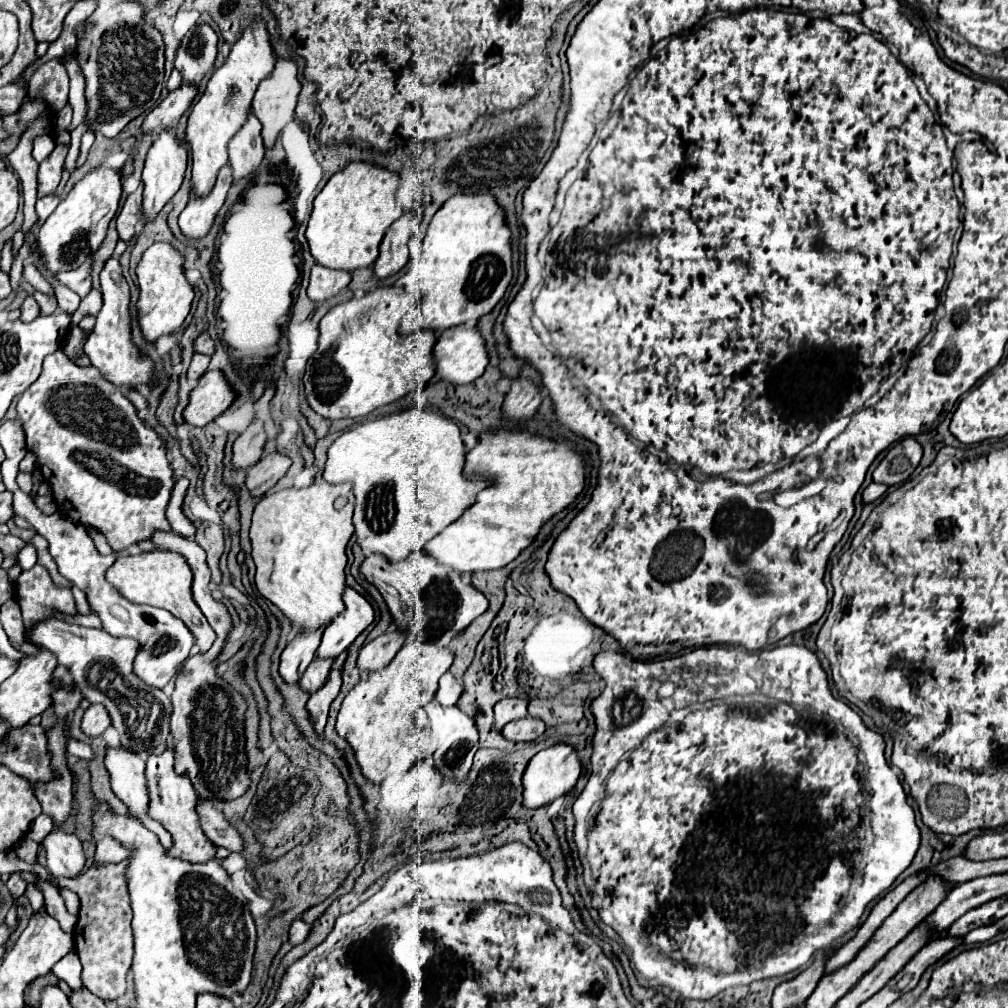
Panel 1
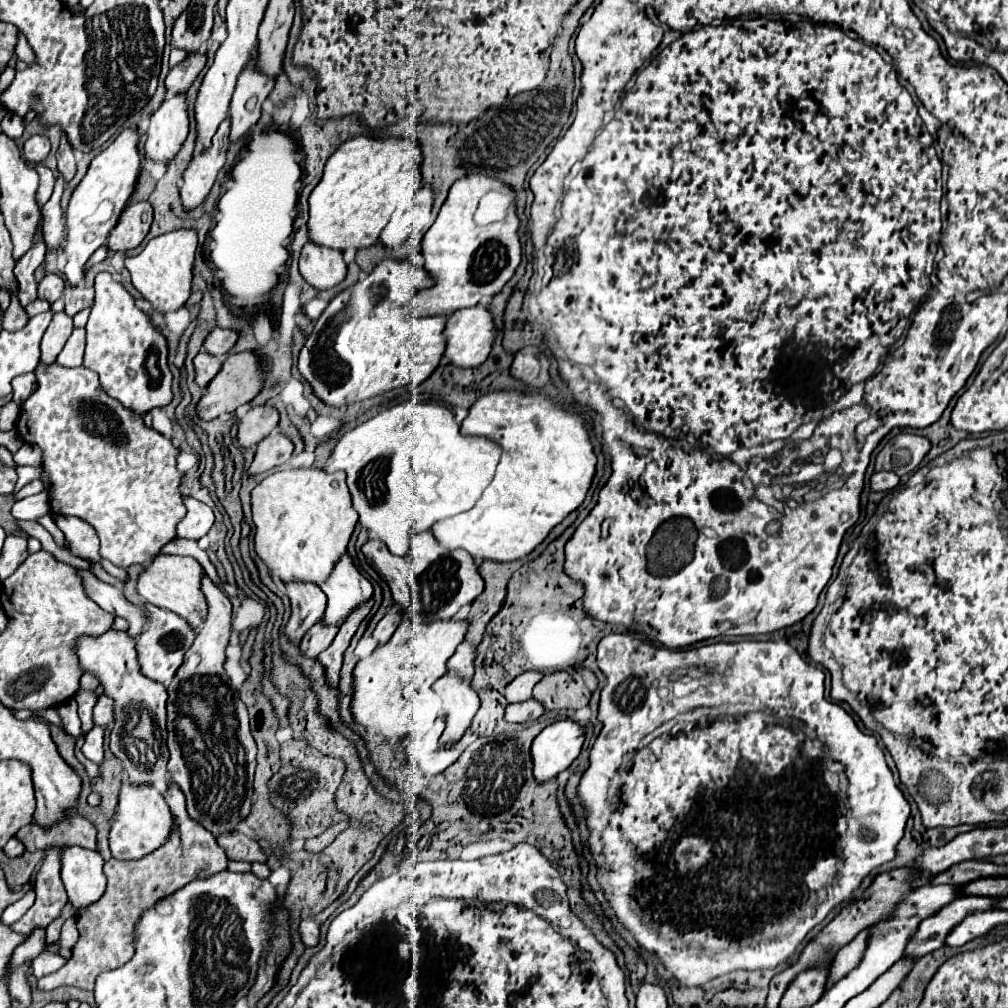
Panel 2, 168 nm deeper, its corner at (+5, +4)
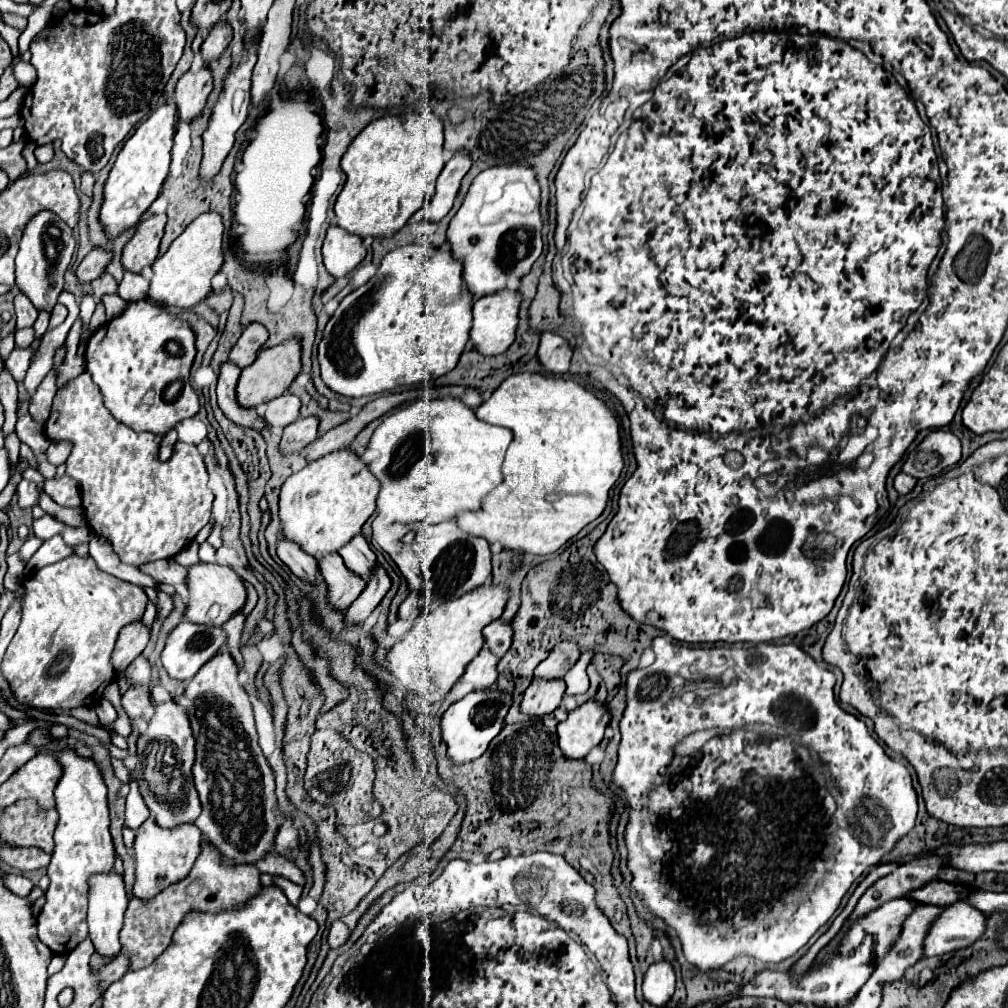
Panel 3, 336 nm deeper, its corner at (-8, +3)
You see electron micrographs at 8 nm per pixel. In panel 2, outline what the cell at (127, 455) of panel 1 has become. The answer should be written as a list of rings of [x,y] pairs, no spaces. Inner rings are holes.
[[[41,362],[35,370],[37,388],[21,404],[17,432],[27,444],[43,450],[43,470],[49,474],[49,504],[53,514],[77,516],[89,522],[101,540],[101,556],[115,566],[145,566],[163,544],[175,538],[175,526],[185,516],[179,482],[181,472],[175,468],[179,448],[153,428],[147,428],[143,418],[127,410],[119,400],[107,396],[99,378],[85,366],[65,368],[57,362]]]

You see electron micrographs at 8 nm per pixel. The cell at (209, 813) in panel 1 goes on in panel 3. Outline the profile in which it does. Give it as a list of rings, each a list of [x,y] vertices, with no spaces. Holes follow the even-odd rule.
[[[276,851],[274,853],[268,853],[268,857],[264,857],[262,861],[256,863],[256,867],[262,871],[262,873],[270,873],[270,875],[280,875],[280,877],[286,877],[288,881],[304,887],[306,885],[306,877],[304,873],[288,859],[280,857]]]

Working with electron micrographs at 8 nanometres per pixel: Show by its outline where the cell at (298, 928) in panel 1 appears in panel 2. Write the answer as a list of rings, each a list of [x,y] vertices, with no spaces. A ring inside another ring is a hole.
[[[303,918],[299,924],[299,936],[305,946],[315,946],[319,938],[319,924],[313,918]]]

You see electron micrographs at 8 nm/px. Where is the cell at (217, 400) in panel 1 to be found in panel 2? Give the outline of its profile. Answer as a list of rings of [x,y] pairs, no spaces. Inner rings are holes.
[[[253,352],[233,354],[223,362],[219,374],[207,384],[201,400],[197,402],[195,412],[201,420],[213,420],[221,414],[231,414],[231,412],[235,412],[237,406],[251,402],[259,394],[261,384],[263,384],[263,366],[259,364],[257,356]]]

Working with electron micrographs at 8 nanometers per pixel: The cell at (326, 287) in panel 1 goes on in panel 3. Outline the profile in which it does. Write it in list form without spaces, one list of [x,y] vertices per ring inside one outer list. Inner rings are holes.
[[[330,223],[322,241],[322,257],[328,273],[334,277],[344,277],[366,257],[366,247],[358,235]]]

